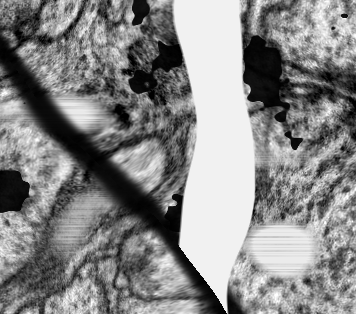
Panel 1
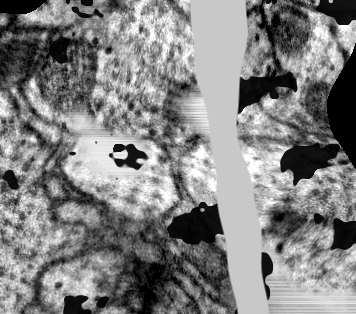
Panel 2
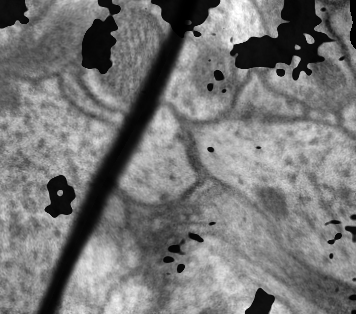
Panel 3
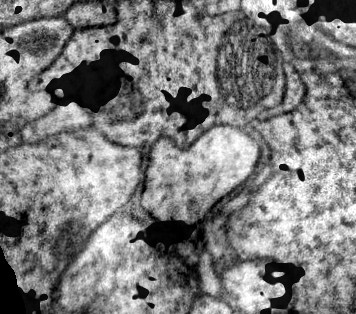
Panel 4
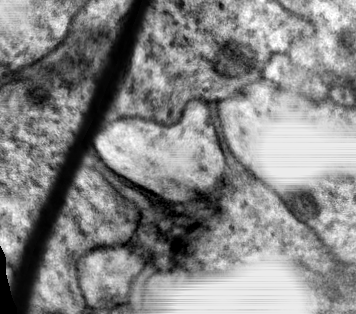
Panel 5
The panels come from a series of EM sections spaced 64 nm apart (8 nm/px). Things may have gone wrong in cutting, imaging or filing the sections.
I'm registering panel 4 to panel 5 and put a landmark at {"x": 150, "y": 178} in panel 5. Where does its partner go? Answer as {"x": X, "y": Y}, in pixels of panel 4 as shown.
{"x": 212, "y": 190}

